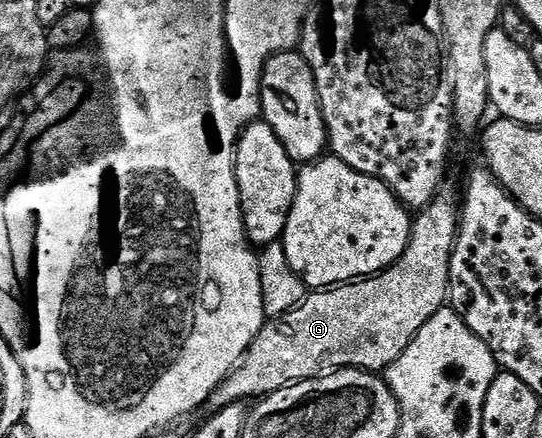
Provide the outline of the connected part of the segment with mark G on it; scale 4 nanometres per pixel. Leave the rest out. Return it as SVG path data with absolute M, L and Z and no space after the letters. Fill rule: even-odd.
M447 192L441 193L435 202L425 207L415 215L412 223L412 238L408 242L406 252L402 252L402 256L387 270L381 270L380 273L372 275L371 278L361 278L354 282L341 284L335 288L321 290L319 292L309 293L304 299L304 303L298 308L294 308L290 312L286 312L281 318L273 318L265 321L263 328L260 329L255 341L252 342L247 353L244 354L243 361L240 365L232 370L230 376L225 382L217 388L215 394L210 399L210 406L213 411L220 411L227 406L235 406L237 404L248 404L253 400L266 398L268 395L278 392L284 386L293 386L296 382L305 382L311 378L319 378L322 374L327 374L334 370L366 370L369 372L384 372L389 366L394 364L394 360L398 360L398 356L402 356L402 352L406 352L406 348L410 348L410 340L414 340L414 336L418 336L418 332L422 332L422 324L426 324L426 320L430 320L430 316L434 316L434 312L445 309L446 303L450 298L450 266L452 264L452 254L456 250L456 238L460 235L460 211L462 202L459 197L456 198Z

